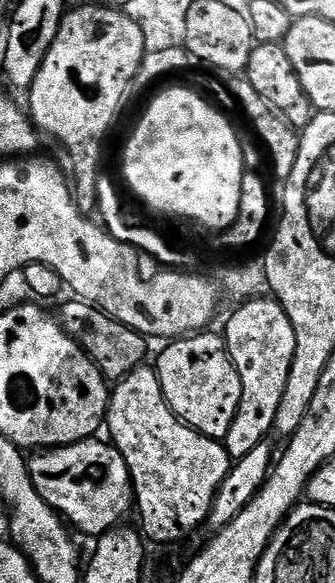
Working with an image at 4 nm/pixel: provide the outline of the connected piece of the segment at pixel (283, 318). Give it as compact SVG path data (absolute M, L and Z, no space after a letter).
M256 297L241 305L222 333L228 357L242 379L238 415L234 415L234 423L222 442L224 450L233 459L247 455L254 447L258 447L258 443L269 440L275 430L278 407L282 407L282 394L286 391L286 379L292 370L294 349L297 346L289 316L274 299Z

